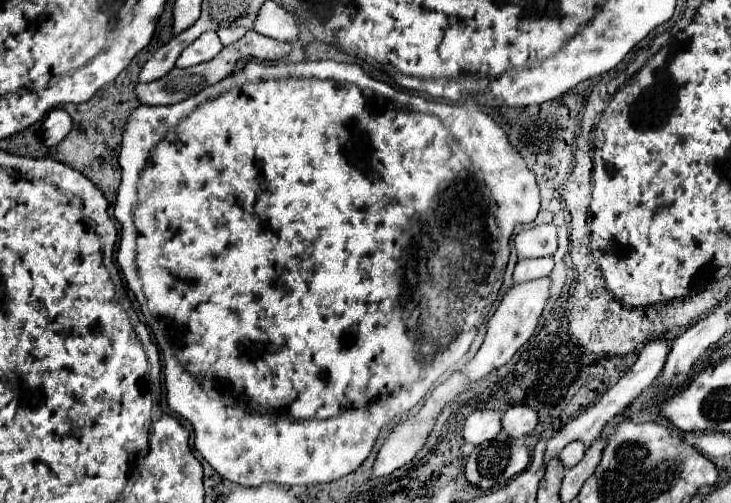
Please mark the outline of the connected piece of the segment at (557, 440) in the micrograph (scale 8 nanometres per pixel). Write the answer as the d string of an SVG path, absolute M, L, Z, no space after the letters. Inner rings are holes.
M651 340L651 342L647 342L645 348L641 350L637 362L633 364L633 368L631 368L615 386L611 386L611 388L601 396L599 402L595 402L593 406L589 406L587 410L583 410L577 418L573 418L571 422L565 424L565 430L559 430L553 438L549 438L547 452L545 452L545 462L551 460L551 458L555 458L555 456L561 452L563 444L567 446L567 444L573 442L573 440L583 440L585 444L591 444L595 438L599 438L601 432L603 432L603 428L605 428L617 414L621 414L627 406L631 406L631 402L633 402L643 390L647 390L647 388L653 384L653 380L655 380L655 378L659 376L659 372L663 370L663 364L665 364L665 360L667 360L669 348L671 348L671 342L667 342L667 340ZM563 432L565 432L565 438L563 438Z

